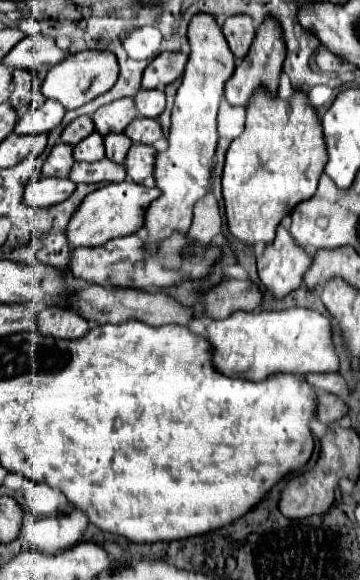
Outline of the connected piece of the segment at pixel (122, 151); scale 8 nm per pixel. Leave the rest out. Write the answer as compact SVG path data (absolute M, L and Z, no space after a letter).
M110 134L104 136L104 148L106 148L106 158L116 162L116 164L124 164L126 152L130 148L130 140L124 134Z

